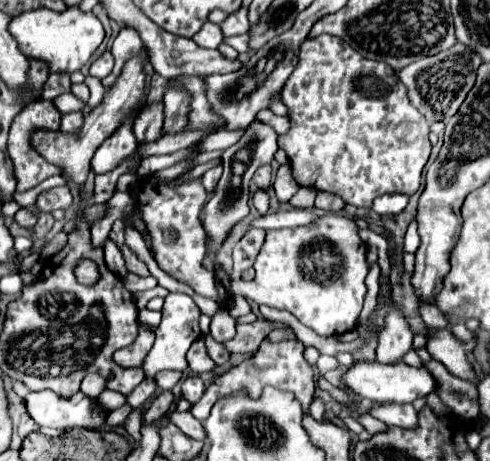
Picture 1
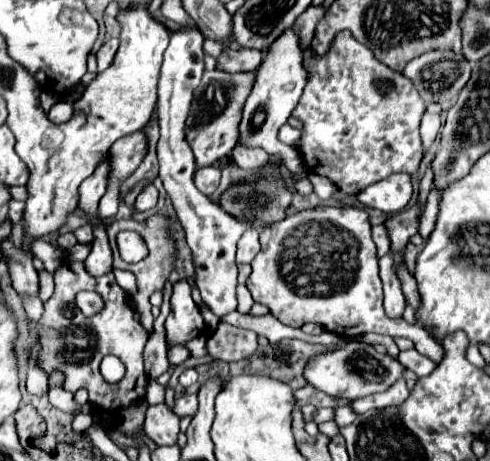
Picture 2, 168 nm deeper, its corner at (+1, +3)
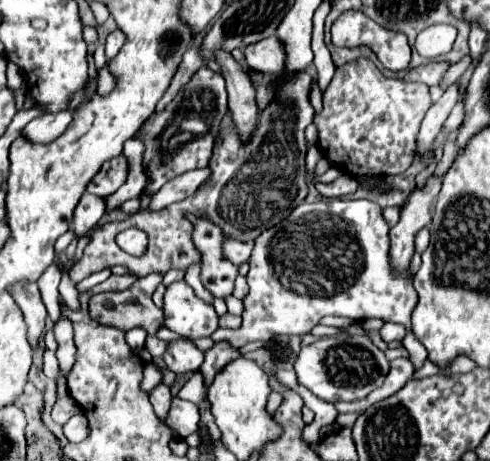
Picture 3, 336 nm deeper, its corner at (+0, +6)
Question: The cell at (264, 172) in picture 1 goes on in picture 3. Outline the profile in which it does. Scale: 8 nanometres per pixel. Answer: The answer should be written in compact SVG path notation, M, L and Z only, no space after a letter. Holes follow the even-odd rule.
M226 51L216 53L218 63L222 65L226 89L228 89L228 107L232 111L234 123L242 133L242 139L248 139L254 123L258 119L258 105L256 105L256 91L254 85L244 69L242 63L234 61L234 57Z

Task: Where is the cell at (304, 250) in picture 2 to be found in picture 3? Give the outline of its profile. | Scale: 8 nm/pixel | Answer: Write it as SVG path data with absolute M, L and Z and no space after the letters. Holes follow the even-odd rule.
M332 199L298 205L280 225L264 229L254 241L250 255L248 295L242 299L242 325L240 329L218 329L214 341L230 341L234 347L242 347L250 341L272 339L274 335L304 335L320 323L326 315L350 317L356 321L368 317L380 317L384 321L402 323L410 329L410 313L418 301L412 285L410 267L406 271L394 271L390 265L390 227L382 217L382 207L368 199Z

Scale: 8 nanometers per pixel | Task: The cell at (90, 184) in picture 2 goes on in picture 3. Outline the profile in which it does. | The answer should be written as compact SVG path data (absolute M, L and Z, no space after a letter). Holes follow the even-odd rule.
M90 193L82 195L82 201L78 203L78 207L74 211L74 233L78 239L88 235L98 225L98 221L104 215L104 207L106 205L104 205L102 197L90 195Z

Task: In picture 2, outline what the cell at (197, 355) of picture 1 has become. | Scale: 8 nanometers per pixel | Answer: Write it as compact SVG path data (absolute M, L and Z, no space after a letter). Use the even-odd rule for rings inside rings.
M175 346L175 348L171 348L169 350L169 362L171 364L183 364L185 360L189 360L191 358L191 352L185 348L185 346Z

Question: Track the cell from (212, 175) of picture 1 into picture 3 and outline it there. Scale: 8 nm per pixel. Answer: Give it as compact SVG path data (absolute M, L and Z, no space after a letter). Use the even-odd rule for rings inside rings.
M196 169L196 171L190 171L190 173L184 173L172 181L168 181L166 185L162 185L162 189L158 193L154 193L154 197L150 199L150 205L148 205L148 211L160 211L176 201L182 201L190 195L196 193L196 189L208 179L210 175L210 169Z

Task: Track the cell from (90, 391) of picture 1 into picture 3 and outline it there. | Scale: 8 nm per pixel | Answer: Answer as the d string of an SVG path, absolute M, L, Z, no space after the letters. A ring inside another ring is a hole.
M60 397L58 401L56 401L56 405L54 405L54 409L52 409L52 419L56 421L56 423L66 423L74 413L80 413L82 411L82 407L80 405L76 405L74 401L72 401L72 397Z

